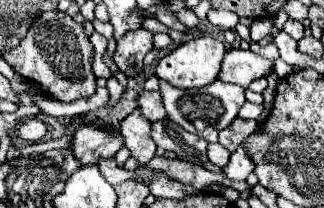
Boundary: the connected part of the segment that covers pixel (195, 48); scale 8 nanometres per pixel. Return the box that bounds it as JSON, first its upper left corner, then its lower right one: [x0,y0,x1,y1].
[155,37,225,89]

